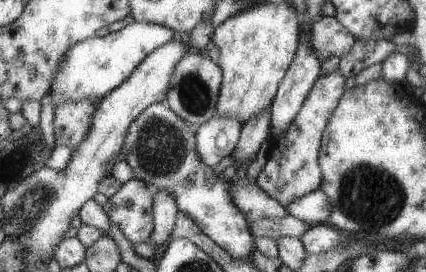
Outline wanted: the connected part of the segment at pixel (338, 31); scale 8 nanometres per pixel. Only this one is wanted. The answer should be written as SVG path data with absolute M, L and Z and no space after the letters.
M334 17L317 18L309 28L309 44L321 62L330 56L341 57L352 51L355 38Z

